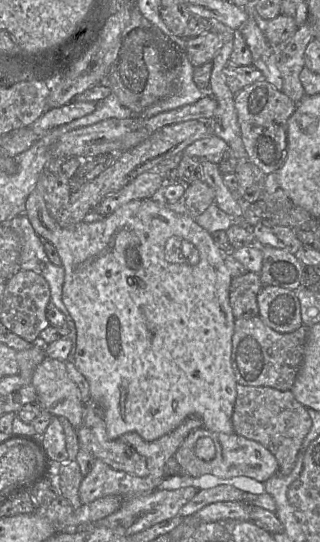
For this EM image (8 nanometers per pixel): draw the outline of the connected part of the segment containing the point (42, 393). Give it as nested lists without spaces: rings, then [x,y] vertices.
[[[46,357],[34,370],[31,383],[44,411],[65,417],[77,431],[83,421],[84,402],[69,378],[66,363]]]

